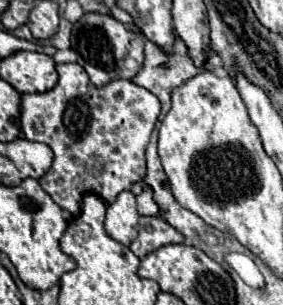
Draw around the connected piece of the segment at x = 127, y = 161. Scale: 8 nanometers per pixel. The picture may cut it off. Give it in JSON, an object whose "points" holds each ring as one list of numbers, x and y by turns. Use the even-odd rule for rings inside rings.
{"points":[[58,64,56,70,58,70,58,84,50,92,22,94,22,108,20,108,22,130,28,140,42,142,52,148,54,152,52,168,38,182,60,208,68,210,76,218,86,194,96,194,106,204,112,204,120,192,132,190,132,184,144,180,146,174,144,152,158,120,160,102,152,92,136,86,132,80,112,80,102,88,94,88,94,84,90,84,86,76,86,70,80,64],[36,120,44,124,46,128,44,134,38,134,32,128]]}

